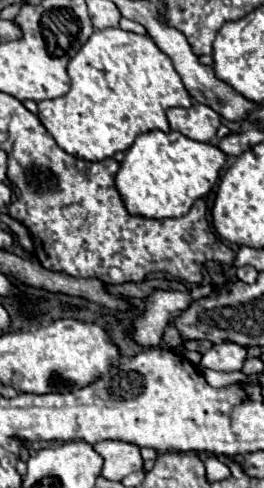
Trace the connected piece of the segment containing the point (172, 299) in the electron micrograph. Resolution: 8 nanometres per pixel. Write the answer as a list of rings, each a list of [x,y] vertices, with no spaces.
[[[198,286],[192,292],[176,292],[176,290],[156,290],[152,298],[146,298],[146,314],[136,320],[136,328],[132,338],[142,346],[156,346],[162,338],[162,332],[168,324],[168,318],[178,316],[186,310],[186,306],[202,298],[204,294],[210,294],[212,286]]]

